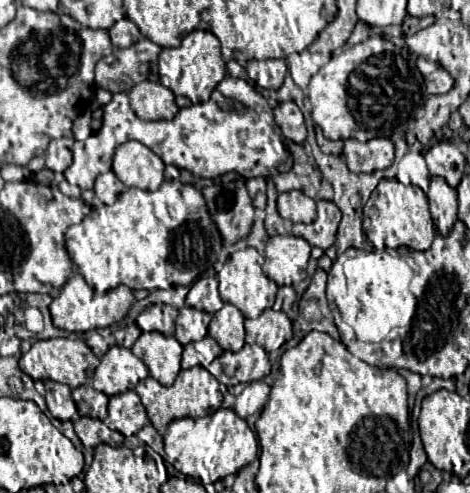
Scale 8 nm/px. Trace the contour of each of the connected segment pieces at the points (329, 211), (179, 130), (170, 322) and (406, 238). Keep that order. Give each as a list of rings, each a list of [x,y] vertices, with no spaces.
[[[319,200],[317,218],[311,224],[293,224],[293,234],[303,236],[311,246],[327,250],[329,246],[335,244],[339,220],[341,220],[341,210],[329,200]]]
[[[225,76],[211,98],[201,104],[181,108],[173,120],[147,122],[137,118],[129,106],[129,96],[119,92],[103,108],[103,126],[85,141],[73,145],[73,162],[64,172],[66,180],[81,190],[93,188],[99,174],[111,170],[115,148],[127,140],[139,140],[151,148],[165,164],[185,168],[201,178],[217,178],[225,172],[239,172],[243,178],[269,176],[291,168],[291,154],[281,148],[281,132],[275,126],[273,108],[245,80]]]
[[[153,304],[147,306],[139,318],[137,318],[137,326],[145,332],[161,332],[165,336],[171,336],[175,332],[175,318],[177,318],[177,310],[173,306],[167,304]]]
[[[383,178],[373,190],[367,206],[363,208],[363,230],[375,248],[399,248],[427,250],[435,238],[435,224],[429,214],[429,202],[419,186],[405,186],[397,180]]]

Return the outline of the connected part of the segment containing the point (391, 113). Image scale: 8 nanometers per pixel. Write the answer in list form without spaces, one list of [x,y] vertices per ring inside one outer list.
[[[369,36],[367,40],[347,46],[341,54],[333,56],[311,78],[307,96],[313,120],[321,126],[325,138],[355,138],[359,142],[373,138],[403,138],[407,126],[425,102],[423,76],[419,70],[417,74],[413,72],[407,52],[383,36]]]

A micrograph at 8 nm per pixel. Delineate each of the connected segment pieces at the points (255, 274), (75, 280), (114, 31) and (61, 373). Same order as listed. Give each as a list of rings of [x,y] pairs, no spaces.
[[[243,248],[229,256],[229,260],[223,264],[221,272],[217,274],[219,280],[219,294],[223,302],[229,302],[237,306],[245,318],[257,318],[265,308],[271,308],[277,294],[277,284],[269,280],[263,272],[263,256],[255,248]]]
[[[73,272],[69,280],[65,282],[65,286],[61,288],[59,296],[53,298],[49,312],[57,328],[67,330],[67,332],[87,332],[87,330],[107,328],[107,326],[121,322],[127,316],[127,310],[131,304],[133,304],[133,292],[129,288],[119,286],[109,292],[95,294],[95,290],[83,280],[83,276],[79,272]]]
[[[123,18],[115,26],[111,26],[109,36],[111,36],[113,46],[117,48],[129,48],[131,44],[135,44],[135,40],[141,40],[141,32],[137,24],[131,22],[129,18]]]
[[[81,338],[39,340],[19,360],[19,368],[27,376],[31,376],[33,380],[55,380],[55,382],[67,384],[69,388],[77,388],[77,386],[87,384],[97,366],[99,366],[99,358],[91,352],[91,348]]]

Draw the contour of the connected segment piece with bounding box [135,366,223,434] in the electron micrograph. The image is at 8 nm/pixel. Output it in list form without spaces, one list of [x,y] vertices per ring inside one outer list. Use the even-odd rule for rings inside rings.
[[[195,366],[195,368],[189,368],[189,370],[181,370],[175,384],[173,386],[163,386],[159,384],[155,378],[145,378],[137,384],[135,392],[139,394],[145,410],[147,410],[147,416],[151,420],[151,424],[155,426],[155,430],[159,434],[165,432],[167,424],[173,422],[173,420],[179,420],[179,418],[201,418],[201,416],[209,416],[213,414],[221,402],[223,402],[223,394],[219,390],[219,382],[203,368],[203,366]]]

